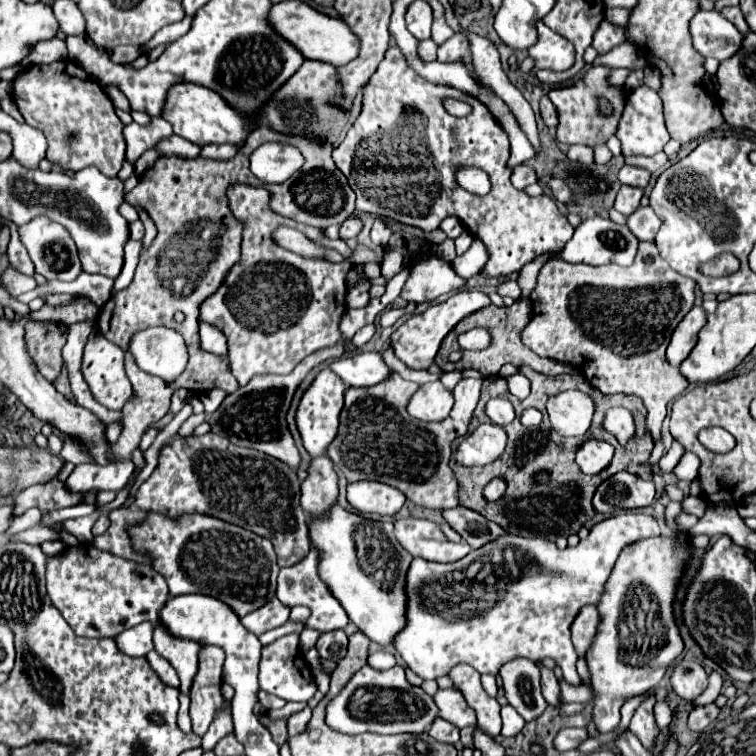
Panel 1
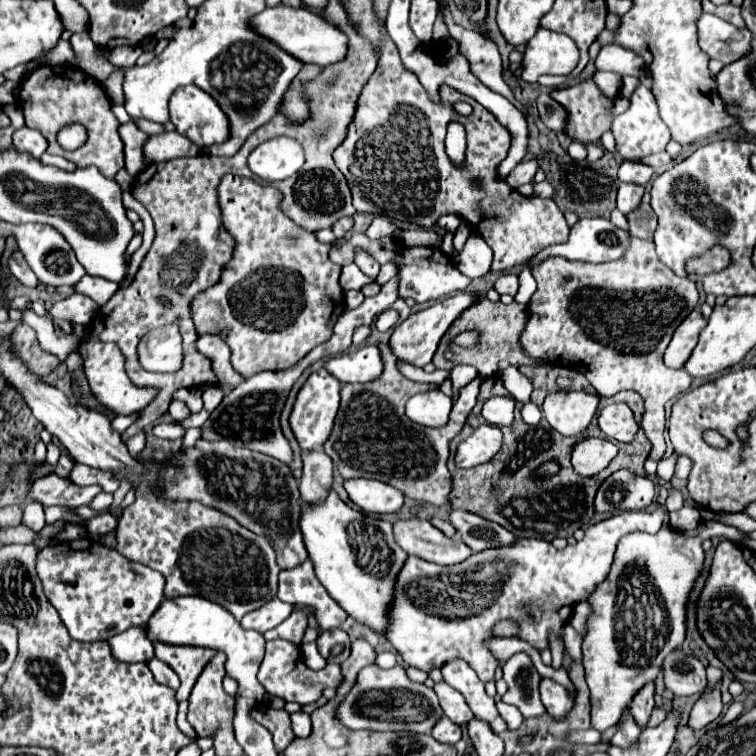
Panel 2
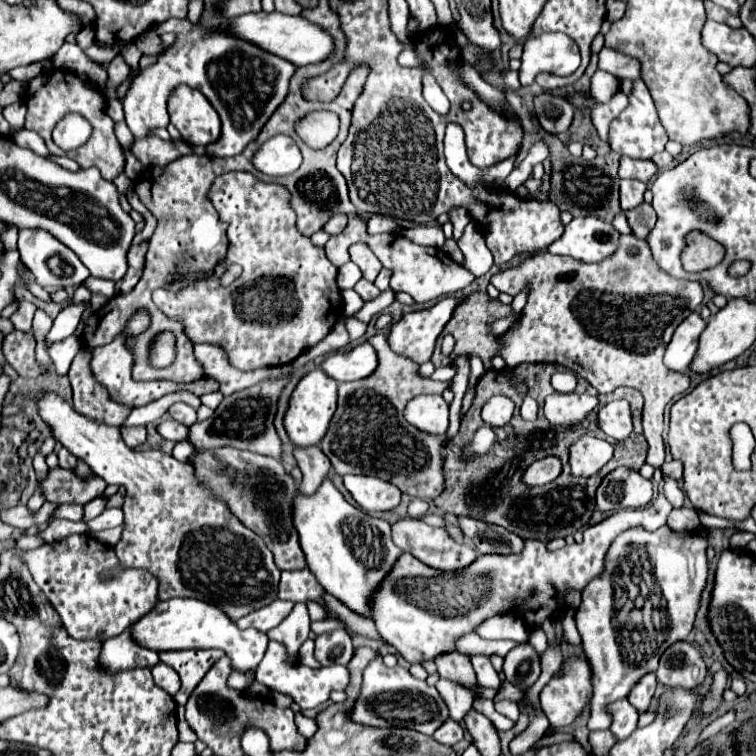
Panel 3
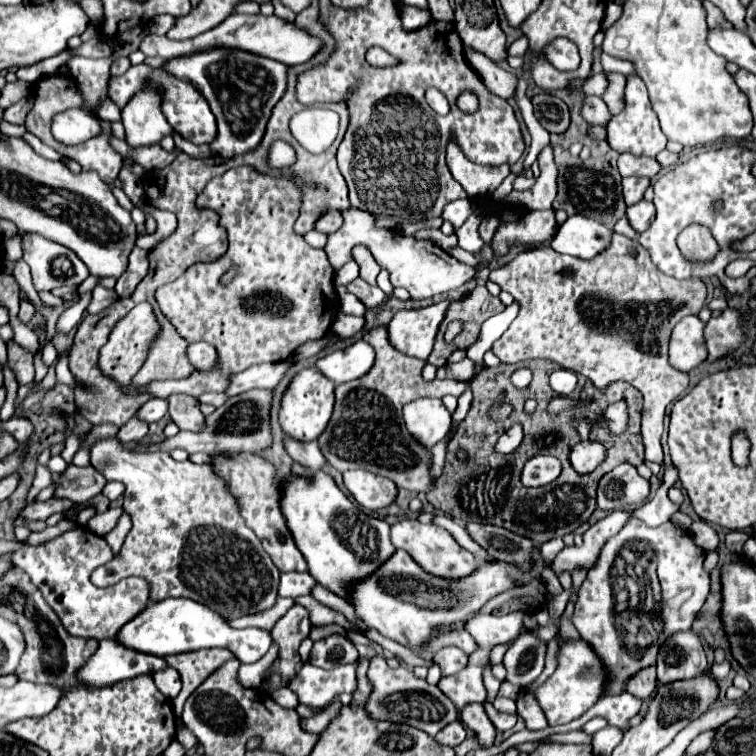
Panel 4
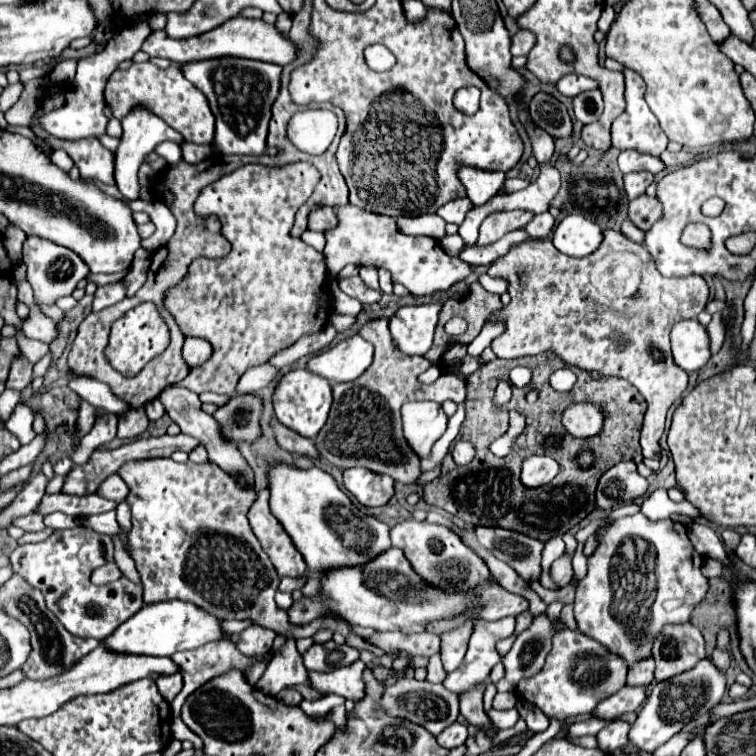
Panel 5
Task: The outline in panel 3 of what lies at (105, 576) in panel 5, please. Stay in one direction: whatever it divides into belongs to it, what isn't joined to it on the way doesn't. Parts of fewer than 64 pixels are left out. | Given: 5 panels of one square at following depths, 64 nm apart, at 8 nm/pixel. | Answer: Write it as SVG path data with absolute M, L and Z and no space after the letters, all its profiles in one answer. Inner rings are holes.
M44 392L38 398L38 414L50 428L52 436L70 454L86 462L108 484L126 488L126 500L122 506L124 530L120 542L114 546L114 552L122 560L122 564L132 568L146 568L148 572L154 572L158 580L162 580L158 592L160 600L170 600L176 596L206 600L222 608L232 620L240 620L242 616L276 600L280 570L274 564L272 552L266 548L266 542L258 534L248 530L220 500L214 500L214 496L210 496L210 492L206 492L206 488L198 484L194 468L188 462L178 462L160 450L140 452L128 448L120 436L120 428L78 414L56 392Z

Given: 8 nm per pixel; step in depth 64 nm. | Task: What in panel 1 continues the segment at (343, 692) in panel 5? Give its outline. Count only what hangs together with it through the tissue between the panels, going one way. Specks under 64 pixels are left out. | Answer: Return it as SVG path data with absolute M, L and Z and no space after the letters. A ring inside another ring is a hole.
M286 634L286 636L278 638L276 642L262 648L258 682L260 682L262 690L266 690L266 692L270 692L286 702L308 702L314 696L314 692L316 692L314 676L312 676L306 660L300 658L298 634Z

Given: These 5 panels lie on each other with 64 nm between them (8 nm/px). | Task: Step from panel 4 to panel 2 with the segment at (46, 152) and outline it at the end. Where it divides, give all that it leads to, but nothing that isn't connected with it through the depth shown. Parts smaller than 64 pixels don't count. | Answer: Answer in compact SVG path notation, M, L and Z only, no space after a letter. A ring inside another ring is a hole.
M24 126L14 132L14 148L20 154L30 154L32 158L40 158L46 152L48 142L38 130Z

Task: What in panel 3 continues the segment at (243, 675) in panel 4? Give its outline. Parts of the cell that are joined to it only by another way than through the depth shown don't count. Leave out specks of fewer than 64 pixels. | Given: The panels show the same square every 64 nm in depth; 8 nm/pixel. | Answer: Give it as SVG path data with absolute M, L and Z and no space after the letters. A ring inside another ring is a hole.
M234 671L228 678L227 685L230 688L243 691L244 688L251 682L255 677L255 671L252 672L238 672Z

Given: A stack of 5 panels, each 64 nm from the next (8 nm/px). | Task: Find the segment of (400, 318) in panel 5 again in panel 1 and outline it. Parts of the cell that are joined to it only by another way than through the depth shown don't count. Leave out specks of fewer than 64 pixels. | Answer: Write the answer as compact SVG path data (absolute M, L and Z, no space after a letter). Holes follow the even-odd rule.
M460 290L454 292L446 302L430 306L424 314L414 314L412 318L408 318L394 334L392 334L392 348L394 354L408 366L408 368L416 368L416 370L426 370L430 368L430 364L436 358L436 352L440 348L440 342L446 338L446 334L466 316L490 306L492 300L488 298L488 294L484 290Z

